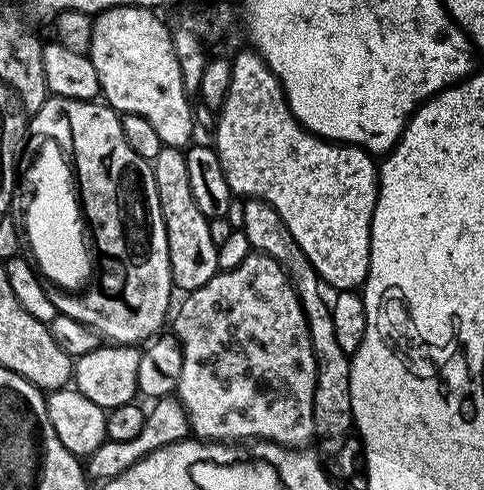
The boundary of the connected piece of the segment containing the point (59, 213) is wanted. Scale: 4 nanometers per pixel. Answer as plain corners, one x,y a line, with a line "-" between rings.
47,141
45,145
39,148
38,155
30,166
30,186
34,191
26,206
24,238
28,250
30,246
34,253
33,261
43,279
51,278
56,285
63,286
66,290
78,290
90,278
92,254
84,233
84,215
76,175
70,159
55,142

